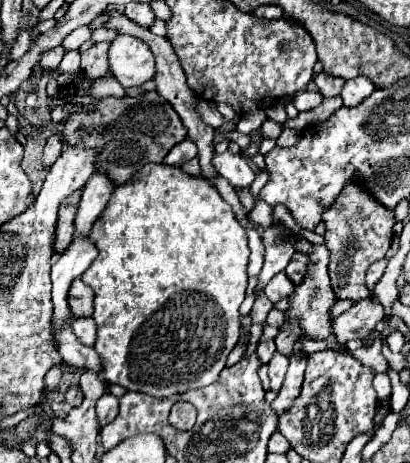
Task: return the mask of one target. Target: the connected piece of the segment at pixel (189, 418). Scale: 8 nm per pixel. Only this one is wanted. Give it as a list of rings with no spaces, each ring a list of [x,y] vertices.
[[[176,402],[170,412],[170,424],[178,430],[192,430],[196,424],[196,410],[188,402]]]

